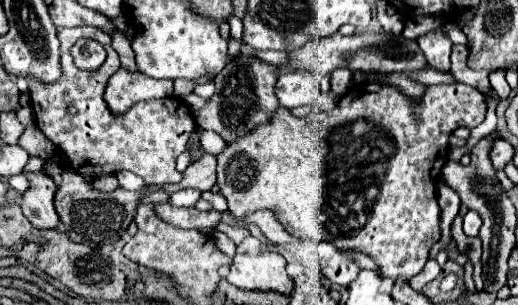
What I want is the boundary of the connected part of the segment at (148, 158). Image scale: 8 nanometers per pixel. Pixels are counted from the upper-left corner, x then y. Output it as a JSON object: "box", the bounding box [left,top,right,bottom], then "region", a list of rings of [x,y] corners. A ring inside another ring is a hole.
{"box":[27,28,193,184],"region":[[[63,28],[59,32],[59,42],[61,42],[61,64],[63,64],[63,78],[55,84],[41,84],[37,80],[27,80],[29,88],[31,88],[31,110],[35,112],[35,126],[55,144],[55,148],[63,154],[65,164],[69,170],[77,172],[79,176],[83,176],[83,180],[91,182],[99,176],[107,176],[107,174],[117,174],[123,170],[129,170],[137,176],[141,176],[147,184],[175,184],[181,182],[181,174],[175,170],[175,160],[177,156],[185,150],[185,144],[189,140],[189,134],[193,132],[193,120],[189,120],[189,110],[183,104],[183,100],[179,98],[161,98],[161,100],[147,100],[147,102],[139,102],[135,104],[125,116],[113,116],[103,100],[103,92],[107,86],[107,80],[121,68],[119,64],[119,56],[117,52],[111,48],[111,38],[105,36],[105,32],[97,30],[97,28]],[[81,38],[91,38],[95,42],[99,42],[105,50],[107,50],[107,60],[101,68],[93,70],[93,72],[85,72],[79,70],[73,62],[71,56],[71,46],[81,40]],[[75,106],[79,110],[77,116],[69,116],[67,108]]]}

